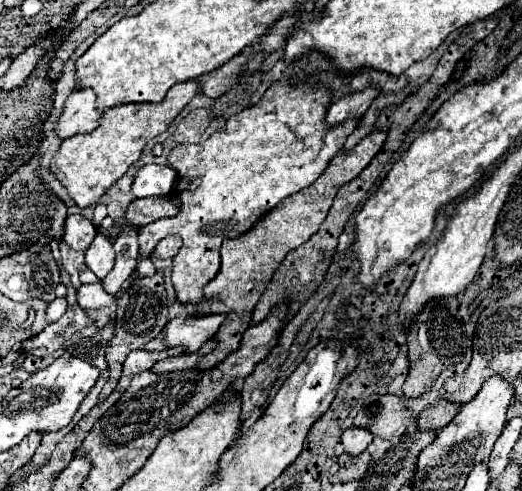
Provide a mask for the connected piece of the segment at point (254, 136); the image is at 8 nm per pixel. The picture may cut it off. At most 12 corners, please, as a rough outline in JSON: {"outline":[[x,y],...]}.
{"outline":[[282,77],[202,145],[174,147],[182,213],[138,227],[134,279],[180,235],[198,305],[224,237],[312,185],[360,123]]}

